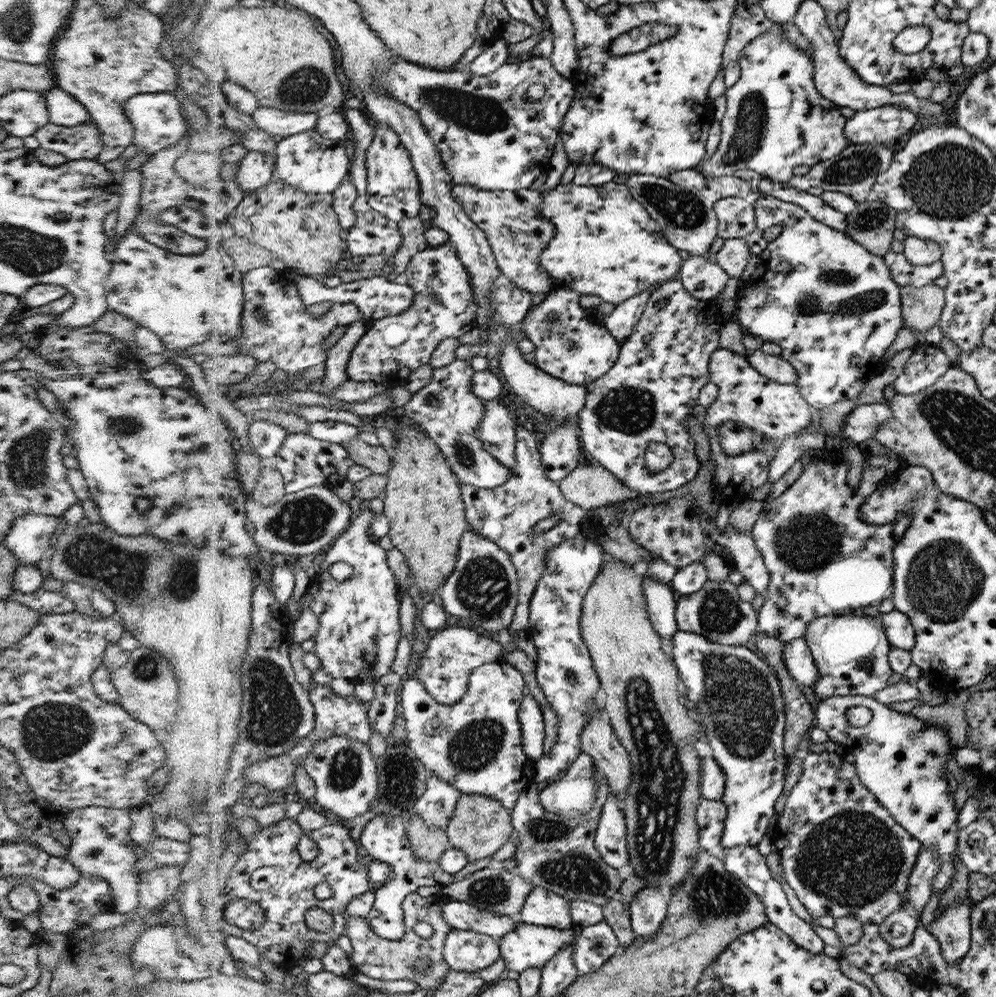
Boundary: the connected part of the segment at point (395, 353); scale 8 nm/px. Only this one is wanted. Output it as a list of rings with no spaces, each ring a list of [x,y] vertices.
[[[451,241],[418,252],[406,268],[403,280],[414,288],[416,298],[413,305],[402,314],[372,322],[352,352],[348,367],[349,379],[356,382],[376,381],[391,388],[405,387],[414,370],[424,364],[431,364],[442,342],[459,339],[476,328],[474,288],[471,287],[466,267],[458,258],[455,244]]]

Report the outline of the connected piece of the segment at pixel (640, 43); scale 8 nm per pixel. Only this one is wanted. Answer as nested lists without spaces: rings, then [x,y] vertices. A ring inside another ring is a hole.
[[[658,23],[655,27],[638,27],[631,29],[629,32],[618,36],[612,44],[610,44],[610,55],[628,55],[640,53],[662,40],[666,40],[669,36],[672,38],[675,29],[666,28]]]

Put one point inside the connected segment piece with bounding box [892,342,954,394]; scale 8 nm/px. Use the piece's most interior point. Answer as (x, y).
(929, 363)

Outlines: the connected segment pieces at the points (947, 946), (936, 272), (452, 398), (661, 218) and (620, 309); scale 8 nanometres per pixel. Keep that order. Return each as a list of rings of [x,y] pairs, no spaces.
[[[971,899],[954,901],[929,924],[930,934],[941,943],[941,953],[952,964],[958,964],[971,947],[971,923],[974,917]]]
[[[889,251],[884,259],[898,286],[915,286],[916,288],[926,286],[944,274],[944,267],[940,260],[926,266],[918,266],[910,264],[902,253],[893,251]]]
[[[458,359],[447,368],[434,369],[431,383],[413,395],[403,412],[441,446],[458,475],[459,483],[478,489],[496,489],[509,480],[509,468],[498,462],[477,437],[477,428],[485,416],[486,407],[473,393],[474,371],[469,359]]]
[[[645,174],[620,176],[638,202],[643,203],[649,214],[661,227],[661,233],[677,250],[686,250],[689,255],[701,255],[710,249],[717,236],[718,219],[714,203],[726,197],[747,198],[753,194],[755,183],[732,176],[705,176],[707,187],[704,190],[690,190],[674,184],[668,177],[655,177]]]
[[[666,280],[657,282],[654,286],[646,288],[646,291],[640,292],[632,298],[616,305],[614,312],[606,315],[602,320],[602,324],[609,330],[609,333],[616,339],[619,345],[632,334],[636,323],[640,320],[644,312],[648,298],[652,296],[652,292],[656,292],[658,287]]]

